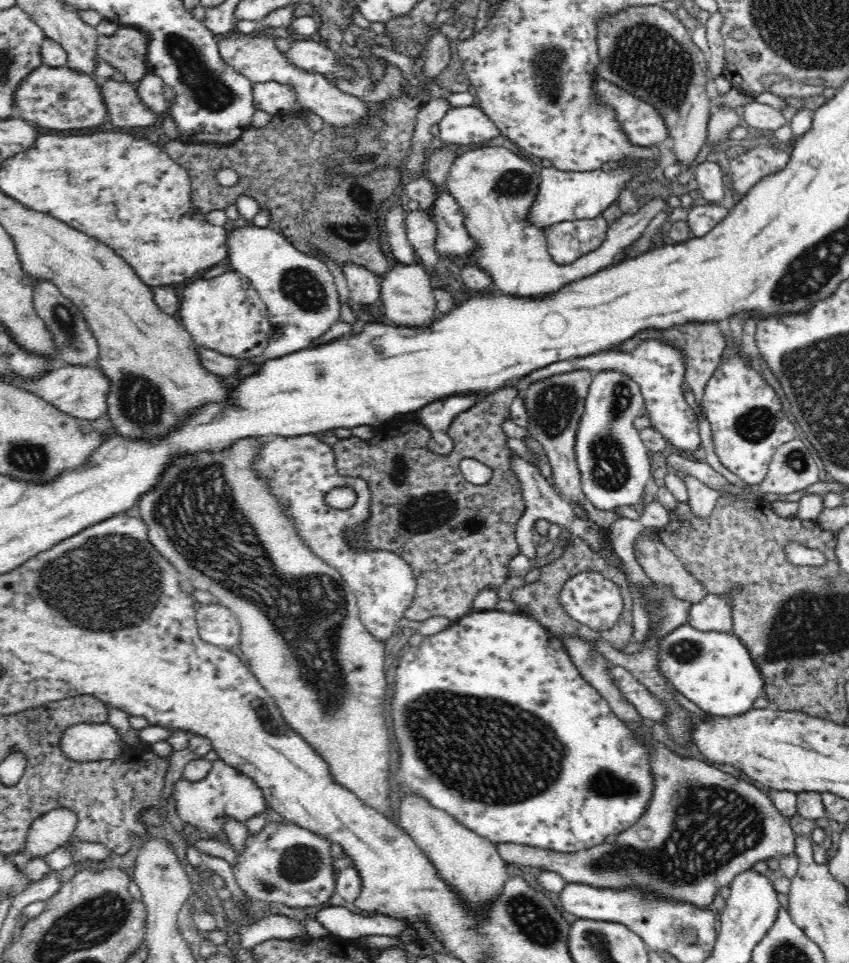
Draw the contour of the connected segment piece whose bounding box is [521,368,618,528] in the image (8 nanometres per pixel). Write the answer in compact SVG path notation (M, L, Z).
M587 368L552 374L544 380L532 382L532 384L522 388L521 397L530 420L526 429L532 436L525 443L534 454L539 455L540 472L548 480L554 491L556 490L569 502L577 500L585 508L589 519L604 528L618 520L616 512L598 510L592 507L592 503L588 502L584 491L582 491L581 474L577 467L575 451L577 428L584 412L585 400L592 379L593 372Z

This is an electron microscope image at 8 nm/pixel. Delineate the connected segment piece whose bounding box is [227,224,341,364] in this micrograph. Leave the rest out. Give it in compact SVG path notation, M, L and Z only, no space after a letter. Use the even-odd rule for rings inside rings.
M253 224L228 232L227 243L230 270L244 274L258 291L267 306L272 329L263 356L246 363L260 364L265 358L278 358L312 347L332 324L340 321L340 296L334 277L320 258L300 252L282 233Z

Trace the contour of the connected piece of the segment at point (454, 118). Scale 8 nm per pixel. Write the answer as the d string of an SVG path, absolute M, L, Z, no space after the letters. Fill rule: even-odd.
M477 103L450 108L439 125L440 139L446 145L462 147L502 138L502 133Z

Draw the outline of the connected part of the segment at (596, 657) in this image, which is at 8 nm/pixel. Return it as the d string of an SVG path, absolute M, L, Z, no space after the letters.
M564 634L564 636L558 635L560 641L562 641L562 645L564 645L564 649L568 655L570 655L570 660L576 665L576 669L580 671L581 676L590 684L599 694L604 697L604 700L608 702L610 705L610 709L612 709L612 713L626 725L629 727L632 725L632 733L636 735L636 737L640 737L642 739L642 743L646 745L646 749L648 749L648 763L650 763L650 775L652 775L652 781L654 781L654 790L652 790L652 794L650 794L650 800L648 800L648 804L646 804L646 810L644 810L644 814L640 816L641 818L627 830L622 832L618 832L614 838L614 842L600 842L600 844L594 844L594 846L590 846L590 848L580 848L580 850L576 850L576 852L556 852L554 850L542 849L538 847L532 847L524 844L516 844L514 842L508 843L495 843L498 853L504 861L507 863L517 862L518 864L523 864L524 866L531 866L536 870L549 870L550 872L558 873L567 883L580 883L592 885L596 888L610 888L610 889L638 889L638 891L644 891L644 895L646 897L660 897L660 899L666 899L668 901L680 901L680 903L690 903L690 905L694 905L696 907L707 907L712 904L712 900L716 898L716 894L722 890L725 886L728 886L732 882L732 879L735 876L738 876L741 872L747 871L754 862L760 862L760 860L766 860L766 858L772 858L772 856L778 858L781 854L794 854L794 835L795 832L790 828L789 818L785 817L774 805L770 802L770 797L764 793L764 790L759 785L747 782L740 777L736 778L732 776L730 773L726 773L718 769L718 766L711 766L705 761L694 757L686 757L682 756L676 751L671 750L669 747L653 739L651 734L647 735L647 732L644 730L643 716L636 710L636 707L629 701L626 700L624 695L622 695L622 691L620 691L620 687L618 687L618 683L614 681L614 677L612 677L611 672L609 671L614 664L609 662L605 656L599 652L599 648L597 648L597 642L590 642L589 640L584 640L575 634Z

